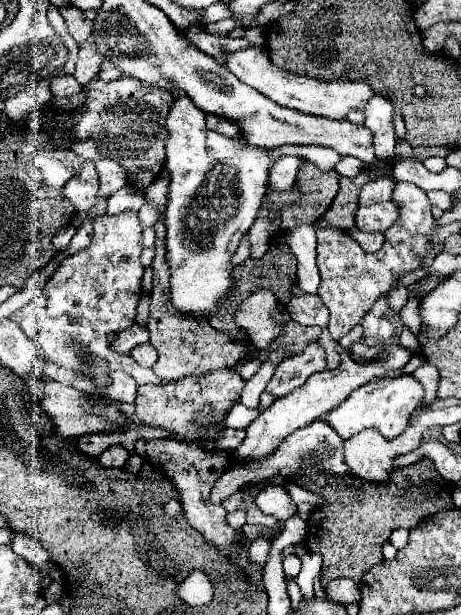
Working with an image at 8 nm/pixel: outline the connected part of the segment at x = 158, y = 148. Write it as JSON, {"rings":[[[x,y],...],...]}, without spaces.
{"rings":[[[123,76],[113,82],[91,80],[87,84],[87,102],[83,110],[77,110],[77,124],[71,128],[49,128],[41,132],[41,140],[53,148],[71,148],[81,140],[95,140],[101,156],[109,156],[119,162],[129,174],[133,188],[143,192],[157,180],[165,168],[165,144],[169,132],[165,128],[165,116],[173,104],[173,94],[161,88],[149,88],[139,80]]]}

